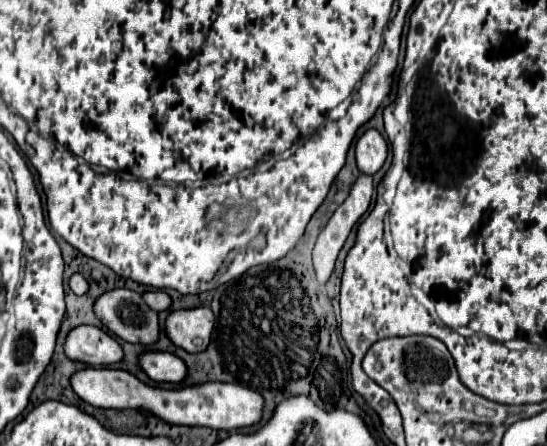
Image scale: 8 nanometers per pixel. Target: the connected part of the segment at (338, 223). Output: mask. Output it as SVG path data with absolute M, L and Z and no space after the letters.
M361 174L357 178L357 182L351 188L351 194L335 210L335 214L331 216L331 220L327 222L327 226L321 230L321 234L317 238L317 244L313 248L313 266L317 272L317 280L321 284L325 284L329 280L329 276L333 274L335 260L337 260L347 236L351 234L351 230L355 228L355 224L359 222L359 218L367 212L367 208L371 204L371 196L373 196L371 180L373 178L365 176L365 174Z

